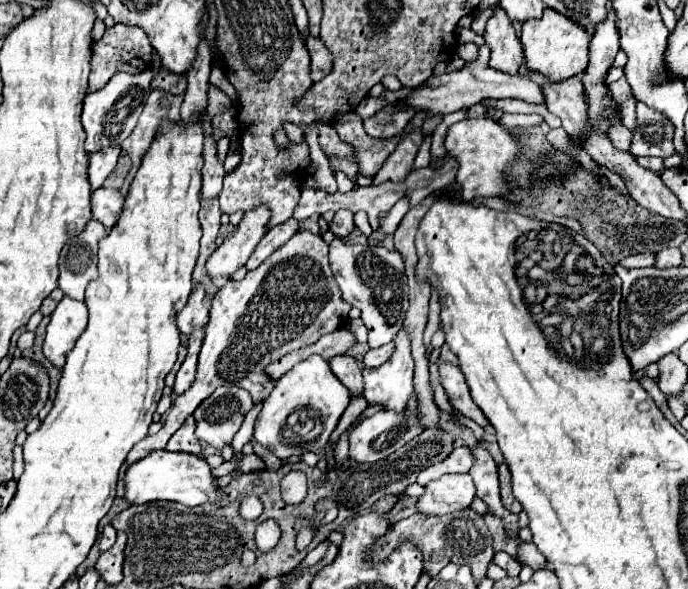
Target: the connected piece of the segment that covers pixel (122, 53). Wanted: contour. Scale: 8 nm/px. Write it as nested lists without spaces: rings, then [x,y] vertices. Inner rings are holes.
[[[113,24],[111,28],[105,30],[105,34],[103,34],[101,40],[93,42],[91,52],[93,52],[93,56],[91,56],[89,92],[97,92],[117,72],[129,72],[129,74],[143,72],[149,66],[149,62],[151,62],[153,48],[151,48],[149,38],[145,36],[145,32],[141,28],[137,28],[137,26],[125,26],[125,24]]]

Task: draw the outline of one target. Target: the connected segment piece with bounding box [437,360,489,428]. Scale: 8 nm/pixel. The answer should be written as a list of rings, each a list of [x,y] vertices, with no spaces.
[[[439,360],[437,364],[439,364],[439,380],[441,380],[441,386],[445,388],[445,394],[449,398],[451,408],[455,412],[461,412],[463,416],[475,420],[479,426],[485,428],[489,424],[489,420],[479,410],[479,406],[473,402],[463,372],[457,366],[449,364],[449,362],[441,362]]]

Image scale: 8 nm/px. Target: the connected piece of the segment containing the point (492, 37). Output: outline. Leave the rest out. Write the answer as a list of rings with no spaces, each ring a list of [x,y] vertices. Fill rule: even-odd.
[[[497,8],[493,18],[489,18],[483,38],[491,48],[489,66],[505,74],[517,74],[523,64],[523,48],[511,20],[501,8]]]

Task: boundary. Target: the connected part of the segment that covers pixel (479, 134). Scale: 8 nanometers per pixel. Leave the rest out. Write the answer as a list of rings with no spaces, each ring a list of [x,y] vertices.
[[[465,118],[461,122],[455,122],[449,126],[445,134],[445,150],[449,156],[453,156],[459,164],[457,170],[457,182],[461,184],[461,200],[471,202],[477,196],[499,196],[505,188],[503,170],[509,162],[515,160],[517,146],[509,132],[491,118]]]

